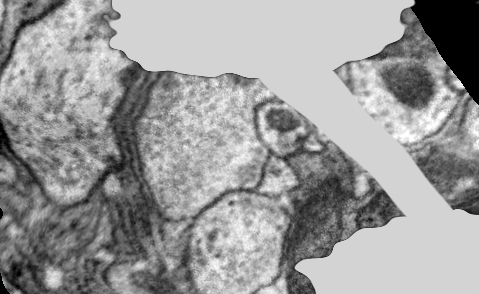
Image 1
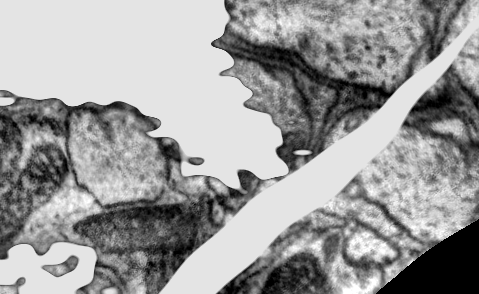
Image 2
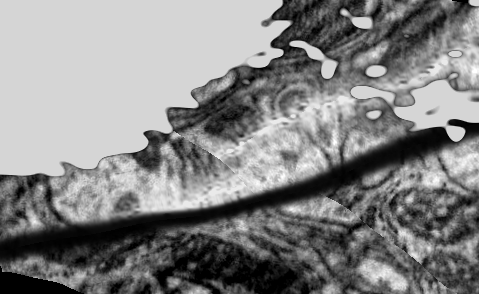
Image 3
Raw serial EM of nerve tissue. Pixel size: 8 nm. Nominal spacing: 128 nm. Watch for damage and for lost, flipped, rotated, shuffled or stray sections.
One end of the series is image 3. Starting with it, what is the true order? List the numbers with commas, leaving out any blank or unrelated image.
3, 2, 1

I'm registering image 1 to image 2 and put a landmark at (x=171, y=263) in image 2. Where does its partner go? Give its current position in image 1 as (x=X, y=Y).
(x=362, y=196)

